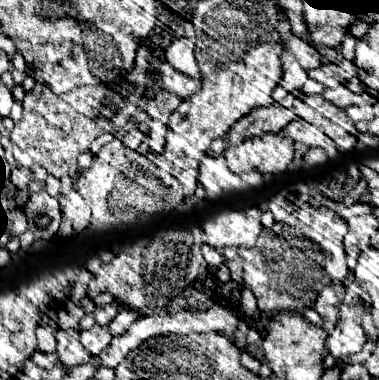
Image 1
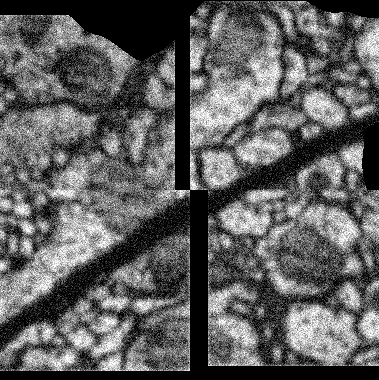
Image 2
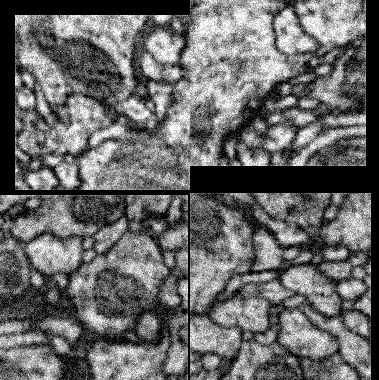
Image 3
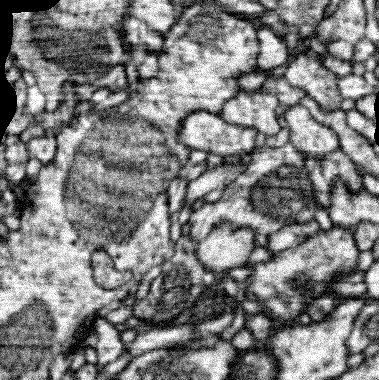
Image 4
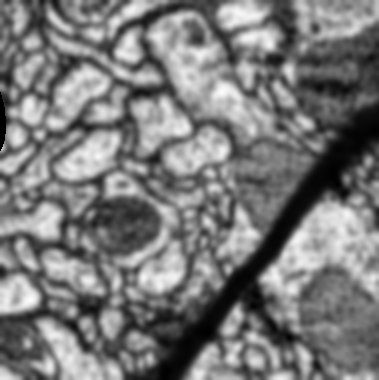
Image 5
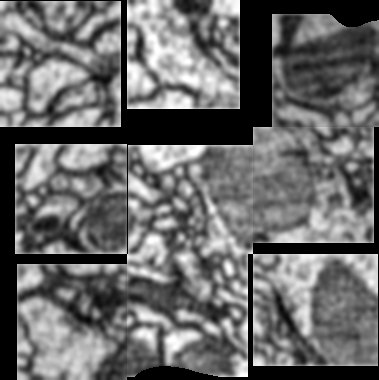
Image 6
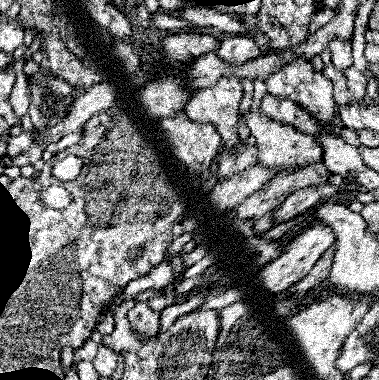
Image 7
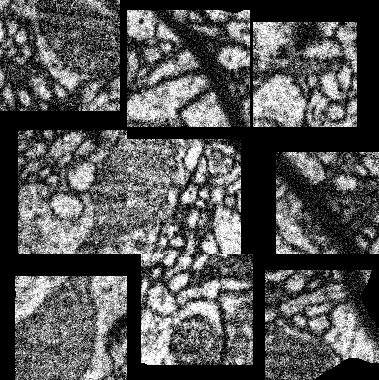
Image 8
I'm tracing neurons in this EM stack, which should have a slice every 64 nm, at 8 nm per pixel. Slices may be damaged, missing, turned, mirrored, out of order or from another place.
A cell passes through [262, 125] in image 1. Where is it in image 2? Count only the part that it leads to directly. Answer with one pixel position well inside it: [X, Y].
[290, 117]

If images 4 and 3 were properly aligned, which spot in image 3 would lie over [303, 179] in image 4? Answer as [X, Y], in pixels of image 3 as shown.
[295, 375]

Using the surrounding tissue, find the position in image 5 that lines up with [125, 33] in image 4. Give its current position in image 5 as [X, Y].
[273, 47]

